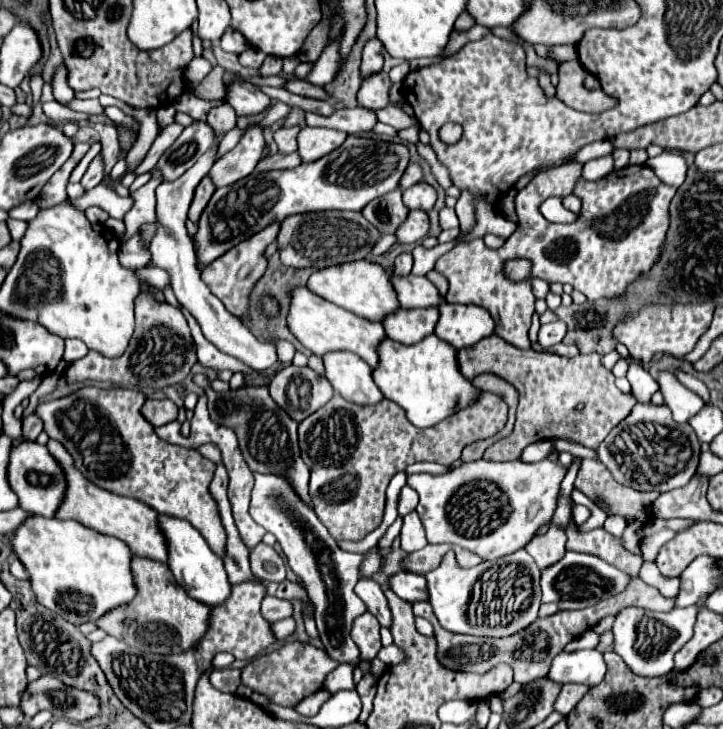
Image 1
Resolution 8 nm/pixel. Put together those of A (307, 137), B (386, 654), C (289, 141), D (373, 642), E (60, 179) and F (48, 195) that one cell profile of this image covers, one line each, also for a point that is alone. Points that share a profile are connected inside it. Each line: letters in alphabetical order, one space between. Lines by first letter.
A
B
C
D
E F

